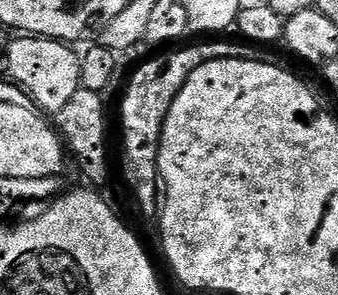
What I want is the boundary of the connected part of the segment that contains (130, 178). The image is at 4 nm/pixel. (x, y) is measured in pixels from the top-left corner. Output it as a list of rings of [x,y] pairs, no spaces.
[[[191,44],[180,52],[147,60],[131,76],[127,89],[123,92],[123,105],[119,108],[119,124],[123,127],[123,180],[131,187],[139,208],[145,215],[154,217],[161,208],[161,181],[159,179],[159,134],[163,119],[172,102],[177,98],[183,83],[201,66],[210,60],[246,60],[248,57],[257,62],[276,63],[274,51],[263,46],[252,47],[243,44]]]

